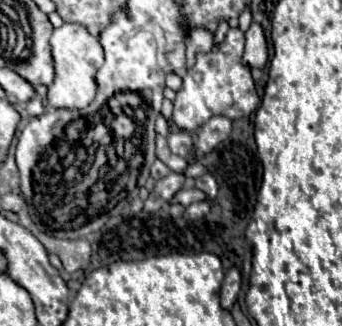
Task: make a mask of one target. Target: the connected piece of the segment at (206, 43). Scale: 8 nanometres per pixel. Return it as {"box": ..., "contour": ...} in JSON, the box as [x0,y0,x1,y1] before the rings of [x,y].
{"box":[187,29,213,67],"contour":[[[193,29],[187,37],[187,67],[195,63],[195,55],[209,53],[213,45],[213,33],[207,29]]]}

